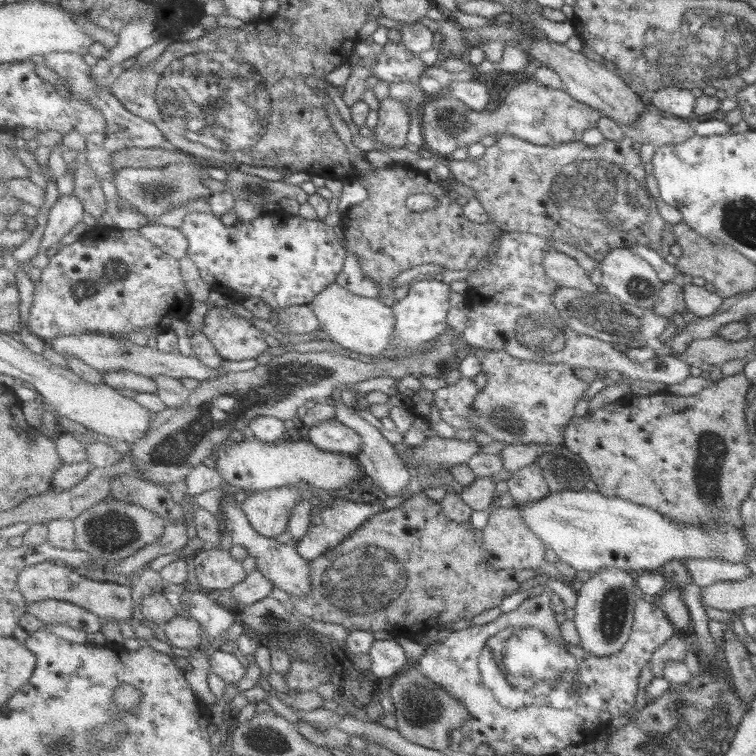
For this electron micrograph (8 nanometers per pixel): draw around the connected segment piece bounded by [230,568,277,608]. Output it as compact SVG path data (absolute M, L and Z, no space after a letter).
M256 568L250 572L248 579L230 590L230 595L236 604L242 604L246 608L270 597L276 588L274 582L266 578L262 570Z

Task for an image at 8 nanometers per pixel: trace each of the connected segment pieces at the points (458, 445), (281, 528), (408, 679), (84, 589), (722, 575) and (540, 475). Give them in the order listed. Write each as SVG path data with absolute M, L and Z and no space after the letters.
M436 435L427 438L421 445L412 446L413 450L409 454L400 454L413 474L416 475L416 468L420 464L428 464L434 469L438 467L438 464L445 464L449 468L456 464L467 464L480 453L482 446L475 438L469 441L459 440L456 437L442 438L442 436Z
M282 486L277 489L254 492L243 504L252 526L264 536L274 538L289 530L298 498L307 496L305 486Z
M417 662L398 674L389 692L396 708L397 728L408 740L420 746L444 751L446 746L450 746L452 732L461 729L470 719L470 710L446 687L428 678Z
M51 561L30 566L21 572L19 586L29 604L40 604L46 600L61 599L86 608L105 619L129 622L136 612L132 586L110 582L98 582L75 572L74 568Z
M692 558L683 564L692 577L692 583L699 588L721 581L744 582L754 578L747 564L734 564L734 562L722 562L710 558Z
M534 463L513 474L505 484L518 506L542 500L550 495L551 488L548 484L544 468L540 463Z

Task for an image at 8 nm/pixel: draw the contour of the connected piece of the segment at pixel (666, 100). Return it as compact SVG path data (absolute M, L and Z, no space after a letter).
M670 86L656 90L654 92L654 97L648 100L647 103L649 106L653 106L655 109L664 114L686 120L689 117L694 116L693 111L695 100L696 98L691 94L690 91L684 90L682 88L677 88L676 86Z

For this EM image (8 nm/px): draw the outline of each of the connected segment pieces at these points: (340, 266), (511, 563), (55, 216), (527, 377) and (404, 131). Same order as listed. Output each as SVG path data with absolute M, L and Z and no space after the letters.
M213 211L192 212L184 218L180 230L190 240L189 257L197 262L202 276L218 290L240 302L246 296L257 296L276 310L296 304L310 305L328 286L337 282L345 269L349 252L339 240L339 230L322 220L309 220L284 212L262 214L262 218L238 226L226 226Z
M519 507L495 509L489 518L488 525L484 528L486 553L492 559L492 564L496 569L533 569L534 571L544 571L548 568L546 561L547 544L539 534L528 526L522 511Z
M74 194L62 196L52 207L51 213L48 229L40 241L40 253L46 253L49 248L54 248L64 240L64 236L83 222L87 212L84 203Z
M467 343L467 346L470 347L470 353L478 354L482 359L483 368L485 374L487 376L487 384L481 393L478 395L477 401L475 402L475 412L469 416L469 419L473 422L475 426L476 433L480 430L485 431L487 434L492 436L494 440L499 440L501 442L505 442L508 445L517 445L517 444L530 444L530 443L538 443L539 445L546 444L564 444L565 442L565 434L567 427L572 421L573 418L576 417L576 406L578 406L578 402L581 402L586 397L586 392L588 392L588 388L590 388L590 383L585 382L584 380L578 378L576 374L574 374L573 367L570 365L566 365L565 363L555 364L555 363L538 363L532 361L526 361L522 358L516 358L513 354L506 350L490 350L490 349L481 349L472 347L470 343Z
M389 97L381 102L378 127L371 130L378 143L393 149L408 148L408 134L412 126L410 108L400 99Z

